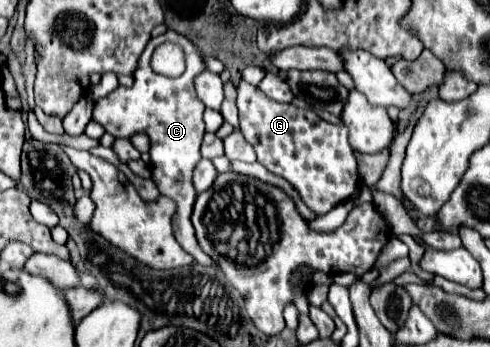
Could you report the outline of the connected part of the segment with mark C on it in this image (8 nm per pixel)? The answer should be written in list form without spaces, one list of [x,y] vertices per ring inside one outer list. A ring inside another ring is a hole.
[[[169,29],[167,33],[151,39],[145,47],[145,51],[139,57],[137,69],[135,69],[135,83],[131,87],[119,87],[111,91],[107,97],[99,99],[93,107],[93,121],[103,125],[107,133],[111,133],[115,139],[117,137],[131,137],[133,133],[145,133],[151,139],[151,179],[157,185],[159,193],[173,199],[177,205],[177,211],[173,215],[173,235],[177,243],[199,263],[199,265],[215,265],[201,249],[195,239],[195,231],[191,225],[191,211],[195,203],[195,187],[193,187],[193,169],[197,167],[201,159],[201,139],[205,135],[205,125],[203,125],[203,111],[205,105],[195,93],[195,83],[193,79],[205,71],[205,61],[203,53],[199,47],[189,41],[185,35],[175,33]],[[173,41],[183,47],[185,59],[187,59],[187,69],[181,77],[165,77],[153,73],[149,59],[151,53],[157,45]]]

